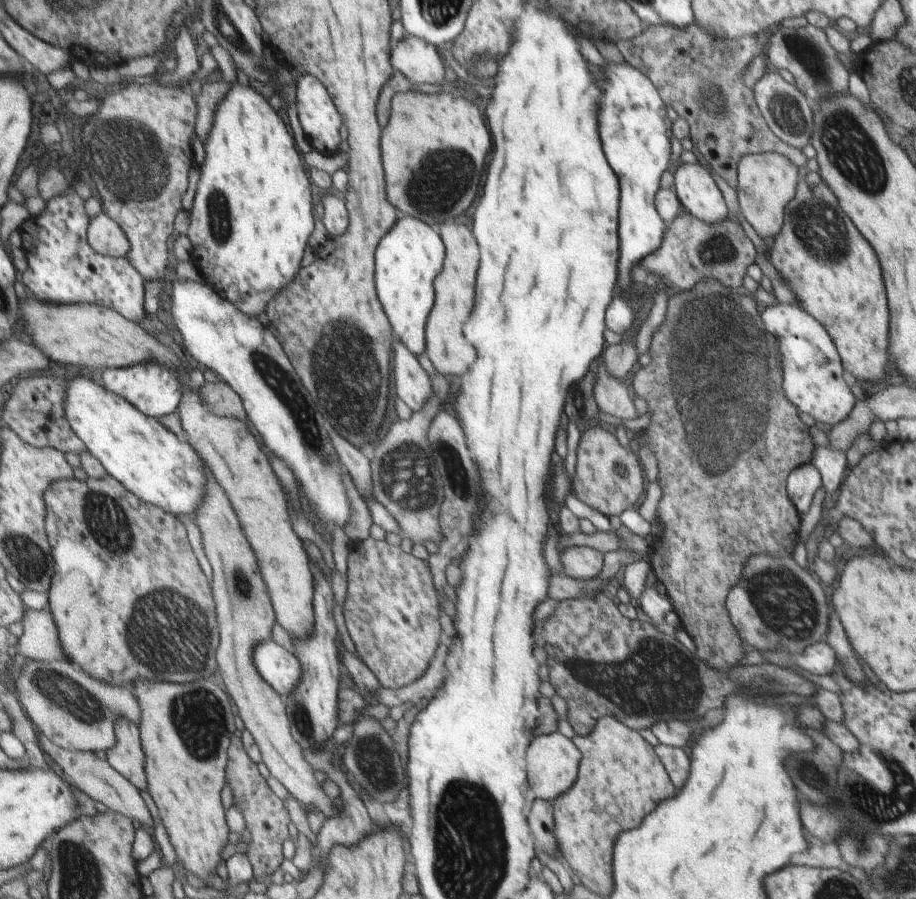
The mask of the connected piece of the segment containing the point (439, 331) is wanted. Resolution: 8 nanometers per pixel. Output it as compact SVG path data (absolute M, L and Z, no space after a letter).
M447 222L437 226L441 242L445 246L445 260L441 272L433 279L435 300L429 311L424 328L424 350L429 362L444 378L447 376L461 376L459 364L461 362L473 362L475 350L471 344L463 338L463 322L467 320L471 306L473 306L473 280L475 280L475 268L477 268L477 246L473 242L473 236L467 226Z

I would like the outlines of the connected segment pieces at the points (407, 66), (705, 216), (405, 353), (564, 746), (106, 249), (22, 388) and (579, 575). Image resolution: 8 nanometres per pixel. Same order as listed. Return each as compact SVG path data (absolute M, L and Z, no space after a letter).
M404 35L392 50L395 71L407 78L411 88L417 84L440 84L445 72L445 62L436 48L417 38Z
M681 163L672 171L673 184L681 208L697 220L713 224L727 217L727 206L713 178L699 163Z
M393 340L393 386L395 394L412 412L417 412L431 396L429 376L407 346Z
M551 732L547 736L537 736L533 744L529 744L529 764L525 766L525 772L529 772L529 784L533 784L533 792L537 792L537 798L541 800L553 800L559 794L563 794L571 788L575 782L575 772L577 772L577 762L579 762L579 752L575 744L559 732Z
M103 212L92 218L91 225L89 244L97 252L115 258L128 257L129 252L133 252L133 244L128 233L107 213Z
M29 376L13 384L13 394L5 404L2 419L11 426L25 442L37 448L57 448L61 452L80 455L88 450L81 437L72 429L65 410L67 389L63 379L50 376Z
M567 546L561 554L561 575L573 580L594 579L603 566L603 556L598 550L585 546Z

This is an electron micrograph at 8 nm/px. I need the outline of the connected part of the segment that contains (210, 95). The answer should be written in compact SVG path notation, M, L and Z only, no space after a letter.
M216 81L212 83L203 83L200 88L199 96L195 96L195 102L199 106L199 116L197 116L197 126L195 134L204 144L207 134L213 126L215 108L221 102L223 96L231 86L230 82Z

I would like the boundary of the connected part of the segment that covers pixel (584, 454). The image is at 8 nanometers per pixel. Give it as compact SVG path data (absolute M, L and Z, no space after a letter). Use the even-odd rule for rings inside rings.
M589 428L581 434L577 444L577 460L571 486L575 486L571 490L581 502L610 517L627 511L629 506L635 506L643 492L643 472L637 466L635 454L622 446L615 435L601 428ZM616 466L621 466L624 474L621 475Z

